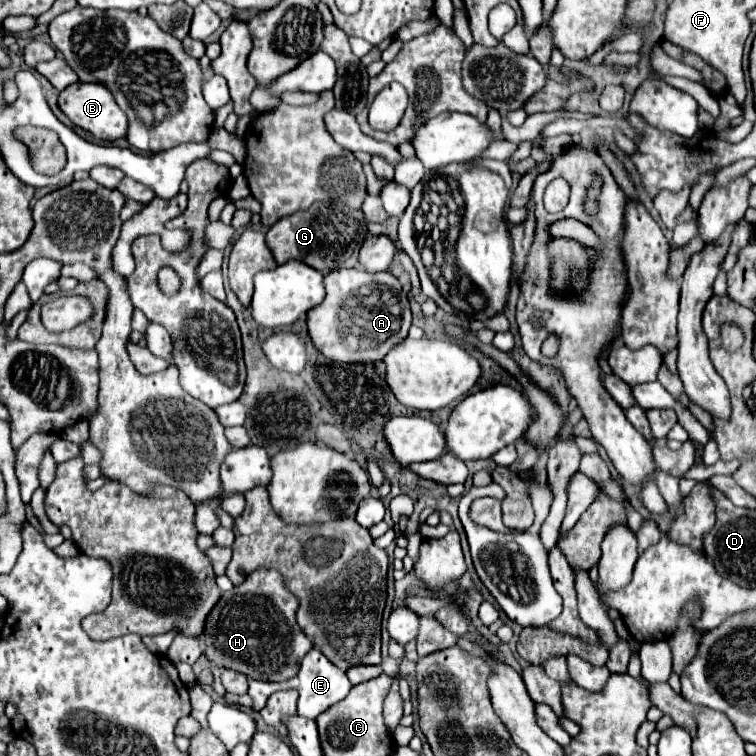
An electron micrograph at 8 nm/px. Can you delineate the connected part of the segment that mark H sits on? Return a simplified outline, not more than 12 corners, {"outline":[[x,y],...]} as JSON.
{"outline":[[276,570],[224,592],[206,656],[288,680],[312,642]]}

